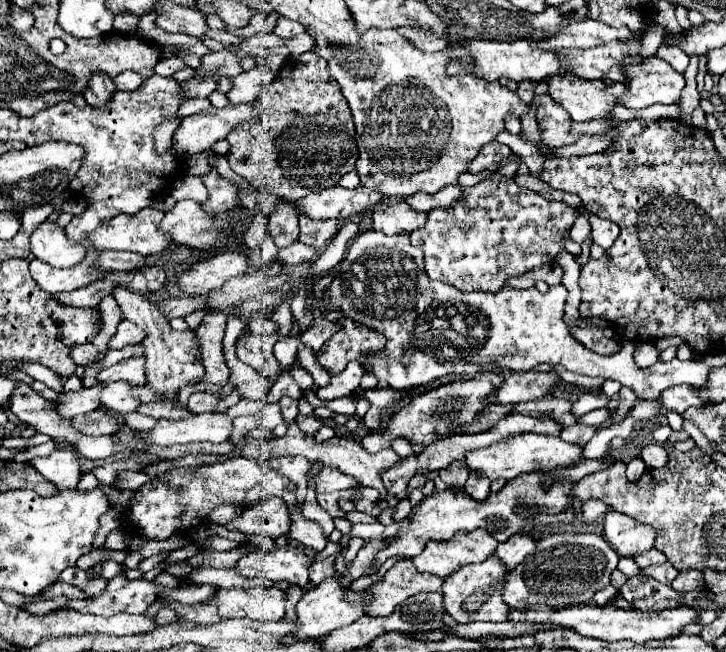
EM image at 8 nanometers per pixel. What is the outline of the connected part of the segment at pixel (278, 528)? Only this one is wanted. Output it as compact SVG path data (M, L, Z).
M282 498L262 500L256 506L248 506L236 520L228 522L226 528L244 534L262 534L278 538L282 534L288 534L290 530L288 506Z

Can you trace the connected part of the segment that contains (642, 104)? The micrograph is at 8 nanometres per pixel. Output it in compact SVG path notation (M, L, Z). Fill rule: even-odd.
M648 58L646 62L628 68L628 98L626 108L646 108L650 104L678 104L686 86L684 74L676 72L668 62L660 58Z

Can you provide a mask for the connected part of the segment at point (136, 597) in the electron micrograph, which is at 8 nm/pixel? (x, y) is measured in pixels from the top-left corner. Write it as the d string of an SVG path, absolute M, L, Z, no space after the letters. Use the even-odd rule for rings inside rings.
M120 564L120 572L108 580L106 590L94 598L68 598L62 606L66 610L76 610L82 614L100 614L112 616L116 612L130 612L130 614L144 614L150 604L158 598L158 592L164 590L162 584L154 580L128 580L124 576L126 566Z

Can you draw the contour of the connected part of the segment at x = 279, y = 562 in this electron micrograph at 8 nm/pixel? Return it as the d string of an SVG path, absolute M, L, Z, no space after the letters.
M294 546L276 548L270 552L252 552L236 562L236 572L246 578L266 576L270 580L288 580L298 586L308 584L310 558Z

